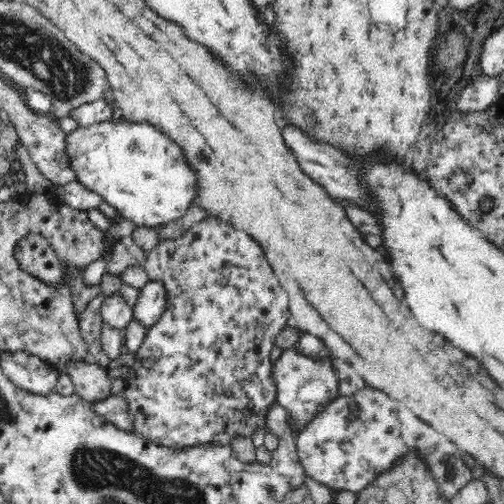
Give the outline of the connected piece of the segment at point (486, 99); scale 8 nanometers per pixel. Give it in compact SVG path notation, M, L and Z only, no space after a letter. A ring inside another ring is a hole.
M480 75L464 88L456 100L458 110L465 113L470 111L485 113L501 99L498 94L499 83L495 77Z

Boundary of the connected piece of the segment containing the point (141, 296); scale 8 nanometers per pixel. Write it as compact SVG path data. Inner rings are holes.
M149 280L139 288L138 296L131 304L133 320L148 330L160 320L164 304L164 285L160 281Z

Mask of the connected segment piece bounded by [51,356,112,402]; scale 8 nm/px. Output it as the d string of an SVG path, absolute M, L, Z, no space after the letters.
M64 358L62 362L51 363L59 374L68 374L75 386L75 392L85 402L102 400L111 394L111 381L107 368L89 358Z

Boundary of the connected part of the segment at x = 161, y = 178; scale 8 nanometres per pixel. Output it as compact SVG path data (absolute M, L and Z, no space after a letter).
M121 119L82 126L65 136L64 148L74 178L115 207L117 214L133 220L137 226L154 227L160 222L180 218L185 214L188 204L195 201L197 180L184 153L152 124L129 123Z

